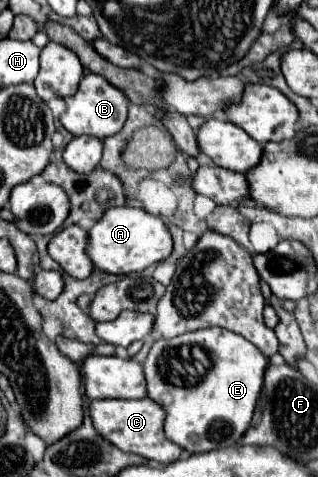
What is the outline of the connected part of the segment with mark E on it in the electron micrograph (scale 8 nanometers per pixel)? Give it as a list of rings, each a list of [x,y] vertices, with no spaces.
[[[220,327],[200,329],[178,335],[174,339],[156,341],[144,363],[144,375],[148,383],[148,397],[160,403],[168,413],[164,423],[166,437],[178,443],[188,453],[204,453],[210,449],[234,447],[236,443],[240,443],[252,421],[258,395],[264,383],[264,371],[268,365],[270,359],[262,351],[258,351],[258,347],[254,347],[242,335]]]

